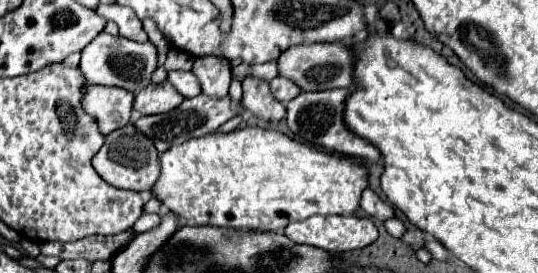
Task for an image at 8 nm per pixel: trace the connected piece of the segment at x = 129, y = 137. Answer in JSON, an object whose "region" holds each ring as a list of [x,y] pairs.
{"region":[[[131,123],[113,131],[109,137],[105,137],[103,147],[93,157],[93,167],[107,183],[121,189],[133,189],[133,191],[149,191],[149,187],[159,177],[159,161],[157,161],[155,145]]]}

